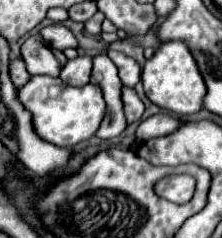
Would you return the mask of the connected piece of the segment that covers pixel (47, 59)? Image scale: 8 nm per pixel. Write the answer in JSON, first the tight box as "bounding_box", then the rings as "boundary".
{"bounding_box":[21,33,67,77],"boundary":[[[39,33],[31,35],[21,45],[21,59],[25,61],[27,71],[31,75],[51,75],[51,77],[59,77],[63,65],[67,63],[63,51],[47,45]]]}

